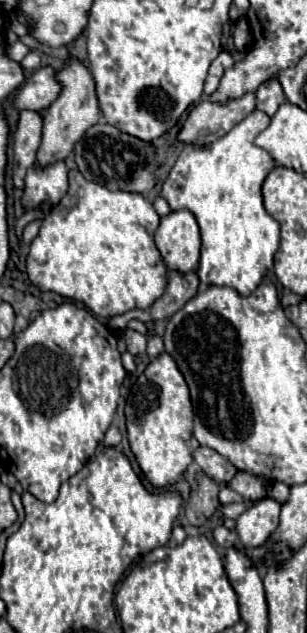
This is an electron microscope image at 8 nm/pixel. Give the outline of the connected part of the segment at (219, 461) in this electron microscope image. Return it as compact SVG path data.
M199 446L193 452L193 458L195 458L195 462L201 466L201 470L207 476L211 476L213 480L223 482L223 484L227 484L235 476L235 472L237 472L237 468L225 456L219 456L219 452L215 452L213 448Z

